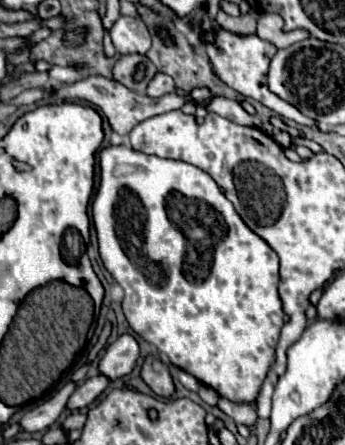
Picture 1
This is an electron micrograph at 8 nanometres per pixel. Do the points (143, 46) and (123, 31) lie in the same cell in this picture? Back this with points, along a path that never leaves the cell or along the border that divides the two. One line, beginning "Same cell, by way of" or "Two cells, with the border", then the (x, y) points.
Same cell, by way of (133, 38)

